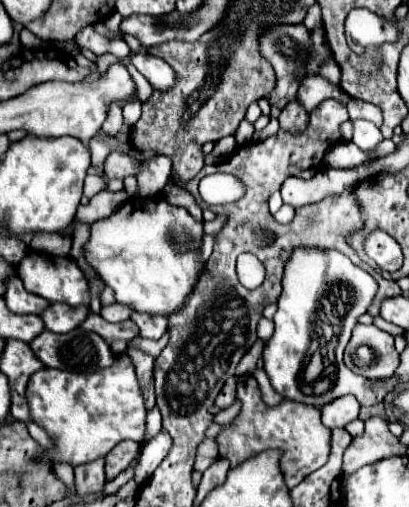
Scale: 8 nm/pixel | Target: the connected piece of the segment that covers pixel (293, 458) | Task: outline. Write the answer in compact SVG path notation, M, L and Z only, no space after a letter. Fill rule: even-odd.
M251 374L237 378L237 398L243 404L239 416L235 418L235 422L231 426L227 426L217 436L219 456L229 460L231 466L241 464L247 458L251 458L267 448L279 448L279 450L283 450L281 468L285 474L285 484L289 488L295 488L311 472L319 470L327 462L329 448L331 448L331 430L323 426L321 412L315 406L299 404L293 400L283 400L275 408L263 406L259 386ZM263 444L271 444L271 446L263 446Z

